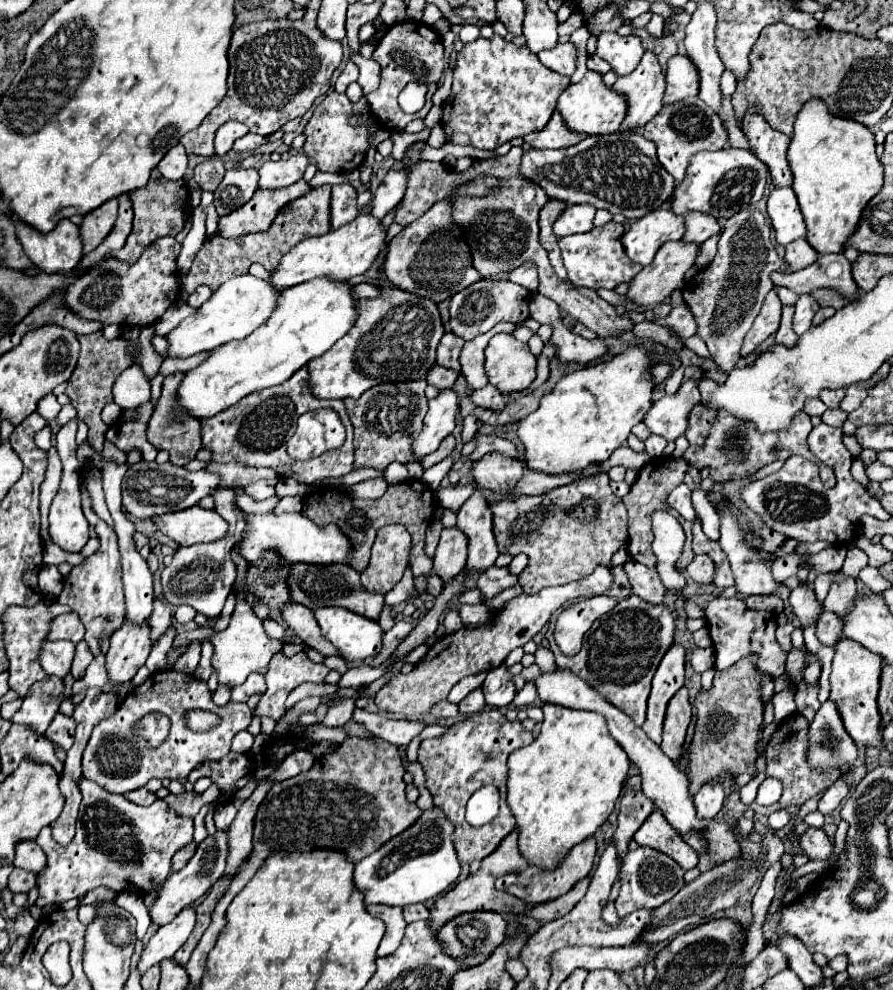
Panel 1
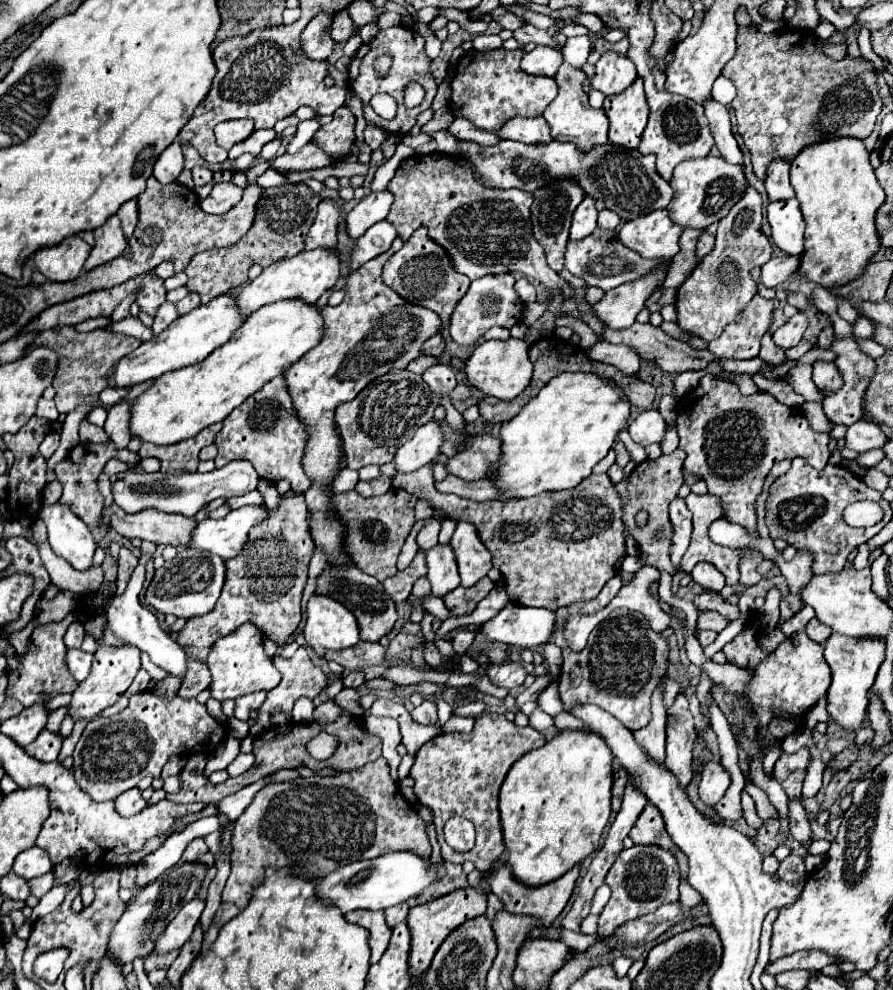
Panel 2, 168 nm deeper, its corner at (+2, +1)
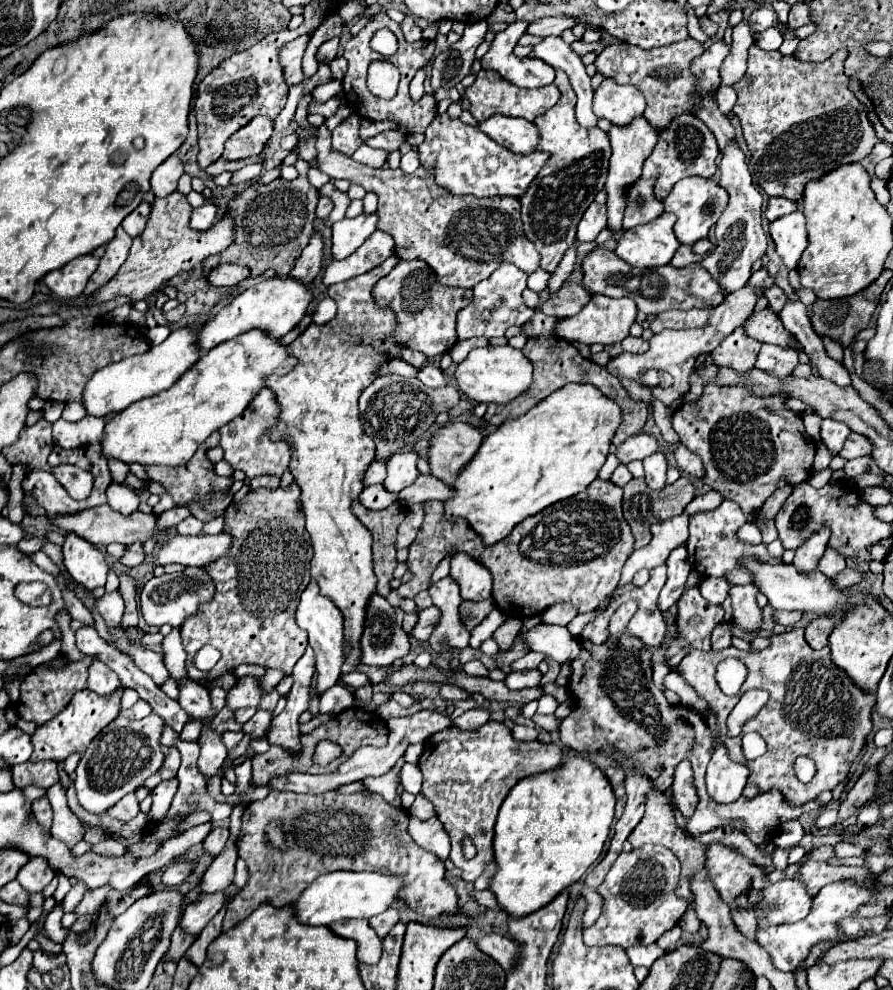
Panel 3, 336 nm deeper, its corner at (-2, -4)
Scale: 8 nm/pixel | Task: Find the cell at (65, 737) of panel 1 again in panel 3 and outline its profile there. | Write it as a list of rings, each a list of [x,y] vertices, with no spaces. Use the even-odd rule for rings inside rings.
[[[24,762],[18,766],[12,766],[12,776],[16,788],[26,788],[30,784],[40,788],[50,788],[58,780],[58,768],[56,762]]]

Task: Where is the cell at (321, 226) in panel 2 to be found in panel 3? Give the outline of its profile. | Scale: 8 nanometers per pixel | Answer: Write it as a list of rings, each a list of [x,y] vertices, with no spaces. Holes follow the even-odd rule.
[[[314,232],[310,236],[308,246],[302,250],[302,256],[298,258],[294,270],[290,272],[290,278],[298,278],[302,282],[312,282],[320,274],[320,270],[322,270],[322,262],[324,262],[322,234]]]

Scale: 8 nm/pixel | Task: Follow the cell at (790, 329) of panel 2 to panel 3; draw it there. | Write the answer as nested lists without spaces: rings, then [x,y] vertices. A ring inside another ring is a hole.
[[[762,344],[756,360],[756,368],[766,370],[778,378],[792,374],[796,364],[798,364],[796,350],[782,350],[782,346],[774,346],[774,344]]]

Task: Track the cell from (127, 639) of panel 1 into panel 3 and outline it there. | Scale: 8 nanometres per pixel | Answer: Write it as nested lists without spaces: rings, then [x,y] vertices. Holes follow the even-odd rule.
[[[122,686],[122,690],[114,690],[114,694],[108,694],[108,696],[100,696],[100,694],[94,694],[90,690],[80,690],[74,694],[72,702],[52,718],[52,722],[46,722],[46,726],[38,726],[36,732],[32,734],[32,744],[34,744],[34,754],[32,754],[32,760],[66,760],[72,752],[84,752],[86,746],[90,744],[90,740],[104,728],[108,726],[120,712],[120,698],[122,698],[122,692],[126,688]]]

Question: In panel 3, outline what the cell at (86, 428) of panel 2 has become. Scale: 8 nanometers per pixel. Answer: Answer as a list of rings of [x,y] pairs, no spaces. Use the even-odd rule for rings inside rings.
[[[110,458],[110,460],[108,460],[108,466],[110,466],[112,480],[122,484],[122,482],[124,482],[124,478],[126,478],[126,474],[128,474],[128,464],[124,464],[124,462],[118,462],[118,460]]]

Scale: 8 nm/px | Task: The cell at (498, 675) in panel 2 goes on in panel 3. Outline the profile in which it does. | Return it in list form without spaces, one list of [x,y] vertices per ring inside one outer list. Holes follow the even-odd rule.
[[[522,670],[522,672],[510,672],[506,674],[506,686],[510,690],[524,690],[532,686],[540,686],[540,670]]]

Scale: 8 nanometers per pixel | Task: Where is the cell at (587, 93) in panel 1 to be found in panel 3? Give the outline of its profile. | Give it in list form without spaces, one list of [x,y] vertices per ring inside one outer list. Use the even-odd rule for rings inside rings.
[[[556,74],[554,84],[562,92],[560,100],[554,104],[554,108],[550,108],[546,114],[534,120],[534,124],[540,130],[538,150],[550,152],[550,160],[540,170],[536,180],[530,184],[526,194],[520,198],[526,238],[534,242],[536,250],[540,252],[540,268],[546,272],[554,272],[564,252],[570,246],[574,246],[576,226],[586,208],[594,202],[596,192],[604,188],[610,160],[608,134],[600,128],[586,130],[578,126],[575,116],[576,94],[566,74]]]

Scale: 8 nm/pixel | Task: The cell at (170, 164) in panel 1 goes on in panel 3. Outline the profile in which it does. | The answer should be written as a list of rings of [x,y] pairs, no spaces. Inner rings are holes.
[[[178,154],[168,156],[168,158],[154,170],[154,174],[152,174],[150,184],[152,184],[154,196],[164,198],[164,196],[172,194],[172,192],[176,190],[176,184],[178,184],[178,180],[180,180],[182,174],[184,174],[184,164],[182,164],[182,160],[178,158]]]

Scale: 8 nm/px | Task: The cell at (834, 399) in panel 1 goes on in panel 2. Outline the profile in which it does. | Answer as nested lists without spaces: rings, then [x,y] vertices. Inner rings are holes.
[[[814,361],[812,369],[814,369],[812,371],[812,381],[816,383],[818,389],[822,389],[822,391],[838,391],[844,385],[844,379],[838,373],[836,363]]]

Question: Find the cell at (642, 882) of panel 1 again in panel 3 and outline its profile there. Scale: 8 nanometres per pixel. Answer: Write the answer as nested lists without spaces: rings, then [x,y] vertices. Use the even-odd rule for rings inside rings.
[[[644,844],[632,852],[622,852],[604,882],[598,888],[598,894],[604,898],[604,908],[594,926],[584,930],[586,946],[648,946],[654,944],[666,930],[670,930],[680,916],[684,914],[688,902],[674,894],[680,876],[678,858],[664,846]]]

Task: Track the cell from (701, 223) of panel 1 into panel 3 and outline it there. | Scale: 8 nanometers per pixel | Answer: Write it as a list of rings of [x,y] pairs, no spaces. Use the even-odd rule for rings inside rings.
[[[682,244],[682,246],[676,250],[676,254],[674,254],[674,258],[672,258],[670,264],[676,266],[676,268],[686,268],[686,266],[690,266],[690,264],[694,264],[694,262],[700,262],[704,256],[706,256],[706,254],[694,254],[694,252],[692,252],[692,246]]]

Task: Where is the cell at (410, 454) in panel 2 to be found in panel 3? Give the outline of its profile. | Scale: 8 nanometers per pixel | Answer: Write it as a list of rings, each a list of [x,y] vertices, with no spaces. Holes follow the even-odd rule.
[[[410,450],[410,452],[400,452],[400,454],[394,454],[390,458],[390,462],[386,462],[386,468],[388,468],[388,476],[384,480],[384,486],[390,490],[390,492],[400,492],[402,488],[410,486],[410,482],[414,482],[414,478],[418,476],[418,468],[416,468],[416,462],[418,462],[420,454]]]

